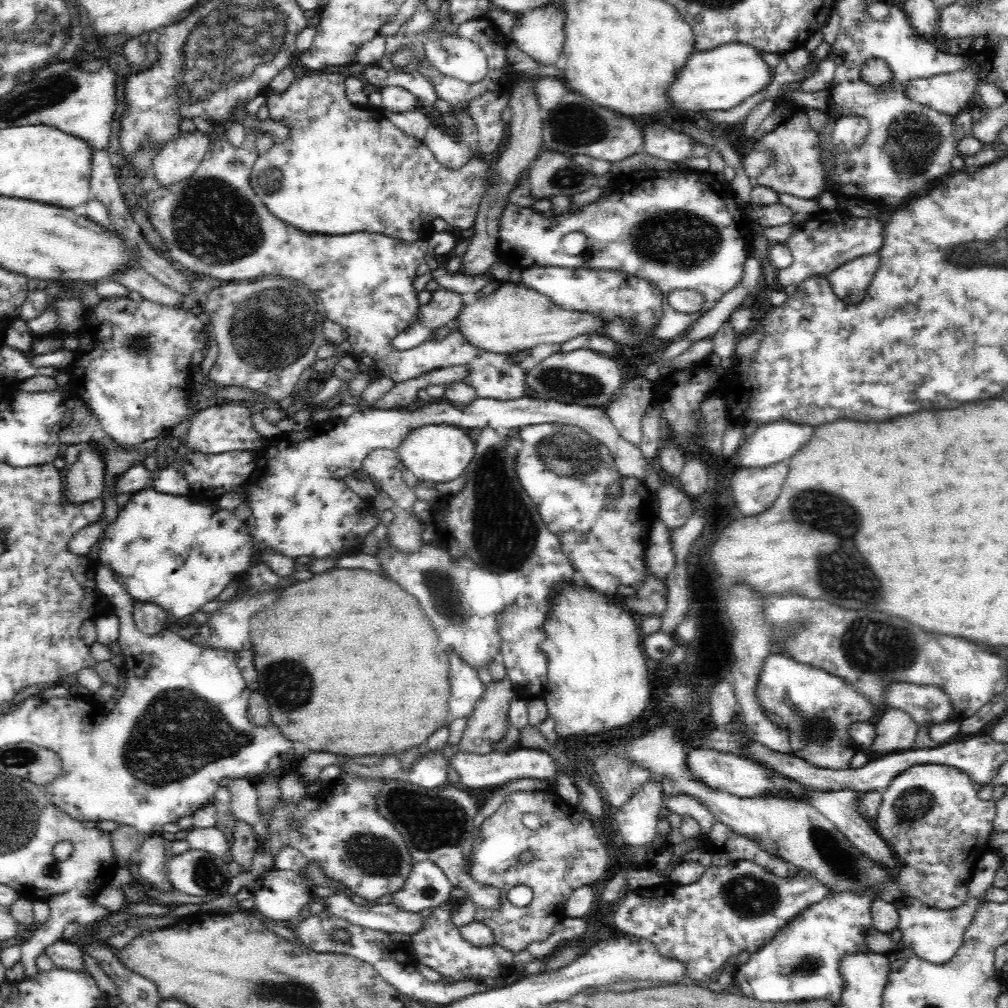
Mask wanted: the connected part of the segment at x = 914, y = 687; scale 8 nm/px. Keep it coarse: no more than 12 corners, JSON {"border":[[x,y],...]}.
{"border":[[894,683],[883,700],[919,726],[954,721],[938,684]]}

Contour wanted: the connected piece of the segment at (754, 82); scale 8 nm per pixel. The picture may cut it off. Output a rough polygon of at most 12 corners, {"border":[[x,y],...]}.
{"border":[[743,42],[698,51],[670,85],[681,119],[728,110],[766,87]]}

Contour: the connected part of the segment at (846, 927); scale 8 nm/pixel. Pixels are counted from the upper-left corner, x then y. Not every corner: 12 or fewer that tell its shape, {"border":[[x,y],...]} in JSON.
{"border":[[873,892],[827,894],[733,971],[762,1002],[839,1004]]}

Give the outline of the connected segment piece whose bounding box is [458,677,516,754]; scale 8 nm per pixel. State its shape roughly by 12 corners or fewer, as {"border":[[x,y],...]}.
{"border":[[492,680],[475,703],[459,750],[492,753],[516,698],[512,681]]}

